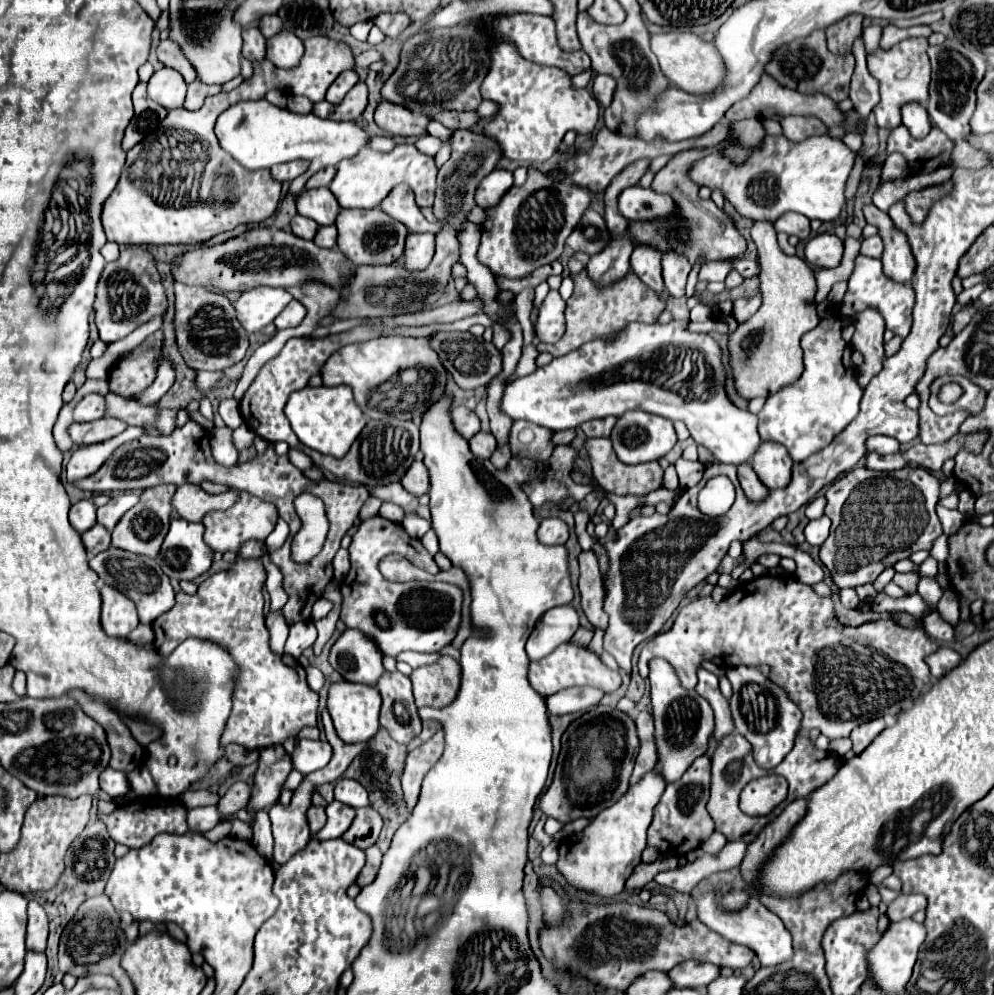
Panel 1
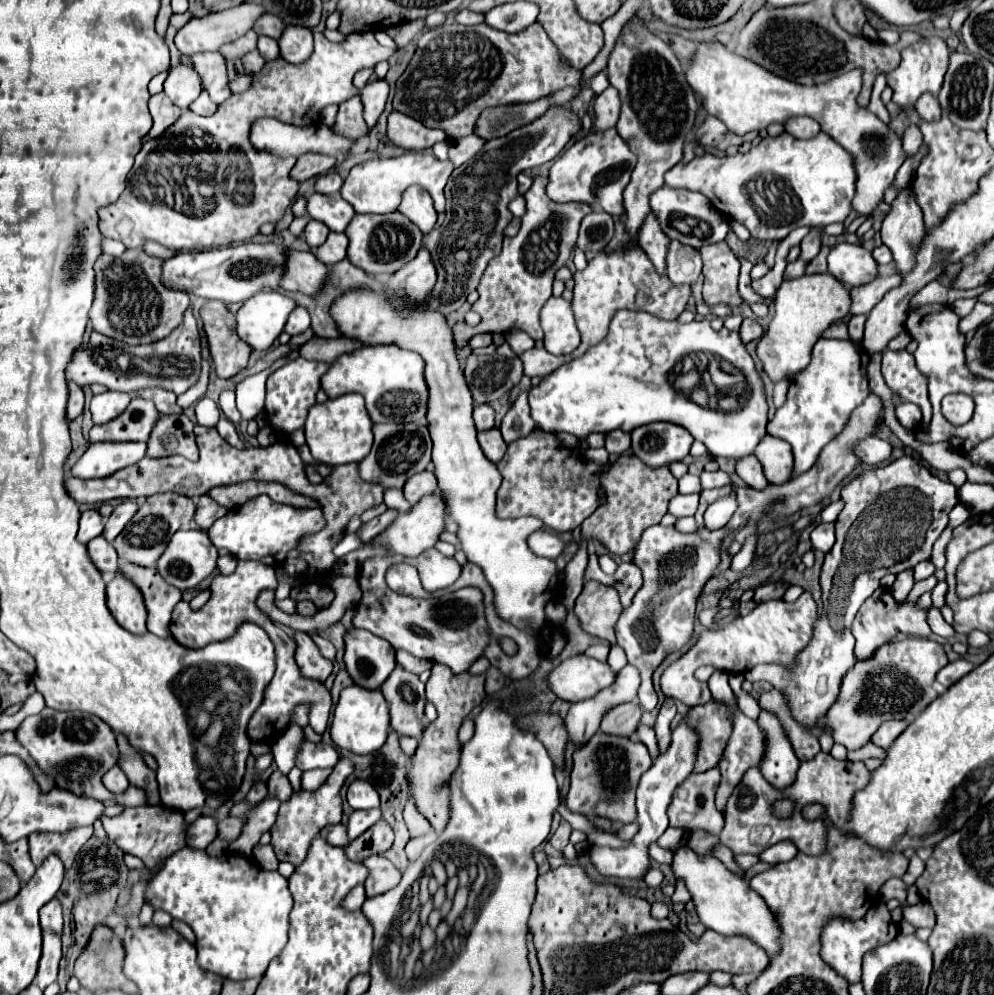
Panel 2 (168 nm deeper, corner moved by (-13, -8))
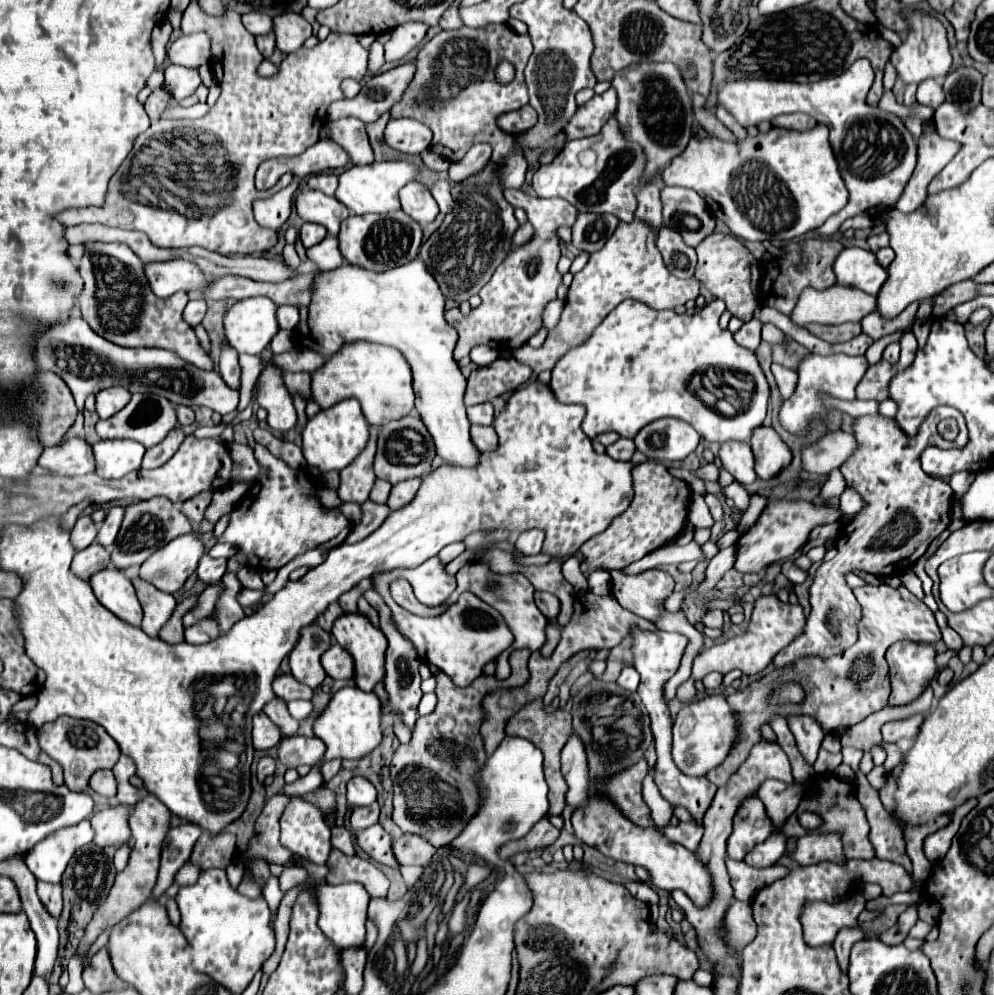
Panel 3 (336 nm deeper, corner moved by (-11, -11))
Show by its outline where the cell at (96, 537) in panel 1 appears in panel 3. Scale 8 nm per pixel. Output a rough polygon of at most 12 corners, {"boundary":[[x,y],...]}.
{"boundary":[[98,542],[76,552],[72,570],[82,580],[110,566],[110,550]]}

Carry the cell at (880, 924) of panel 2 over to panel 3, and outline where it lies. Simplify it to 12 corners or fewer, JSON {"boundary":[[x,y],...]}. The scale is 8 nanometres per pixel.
{"boundary":[[864,896],[802,914],[806,944],[832,946],[842,928],[860,928]]}

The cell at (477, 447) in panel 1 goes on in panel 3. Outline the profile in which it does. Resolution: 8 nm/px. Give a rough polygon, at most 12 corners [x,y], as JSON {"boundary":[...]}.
{"boundary":[[472,426],[470,434],[480,452],[498,446],[494,426]]}

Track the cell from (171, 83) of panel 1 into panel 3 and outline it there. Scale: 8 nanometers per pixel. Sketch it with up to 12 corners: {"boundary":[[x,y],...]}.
{"boundary":[[166,68],[164,88],[176,102],[200,86],[196,70]]}

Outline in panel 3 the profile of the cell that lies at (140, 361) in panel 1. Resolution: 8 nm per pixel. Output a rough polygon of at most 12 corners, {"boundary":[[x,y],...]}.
{"boundary":[[174,406],[180,426],[194,422],[194,412],[190,406]]}

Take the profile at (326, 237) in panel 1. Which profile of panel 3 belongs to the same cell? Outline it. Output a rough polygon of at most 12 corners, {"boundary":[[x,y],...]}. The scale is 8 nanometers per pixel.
{"boundary":[[326,236],[306,250],[318,270],[328,272],[344,264],[338,238]]}

